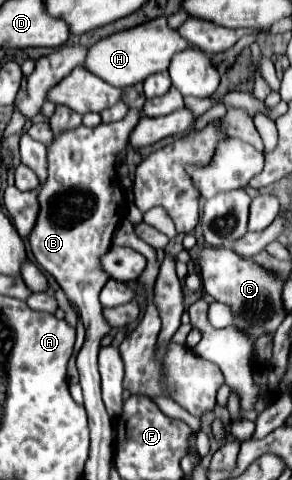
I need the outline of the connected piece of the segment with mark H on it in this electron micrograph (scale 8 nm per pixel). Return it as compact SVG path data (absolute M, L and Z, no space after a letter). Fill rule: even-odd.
M159 17L145 25L133 27L129 31L115 33L109 39L101 39L87 51L85 65L91 73L99 75L103 81L107 81L115 87L129 87L129 85L137 85L137 83L145 81L149 75L167 71L171 57L183 49L199 49L199 47L195 47L187 39L179 37L179 33L167 25L167 19Z

